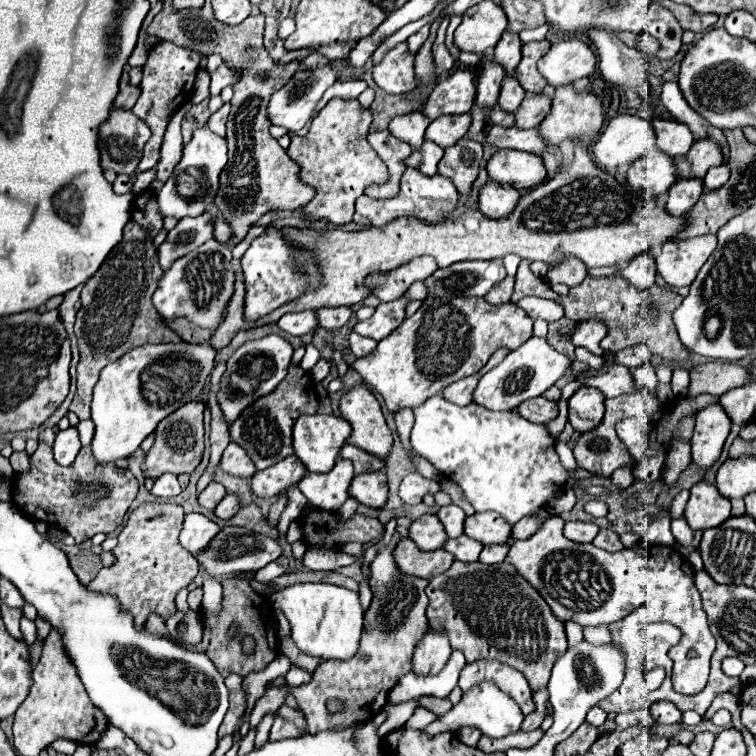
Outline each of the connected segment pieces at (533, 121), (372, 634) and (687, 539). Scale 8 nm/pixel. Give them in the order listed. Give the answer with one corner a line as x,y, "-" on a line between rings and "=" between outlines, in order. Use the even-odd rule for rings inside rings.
526,94
520,108
516,110
516,126
518,128
536,128
550,114
552,98
548,94
=
394,532
390,546
382,550
376,556
376,560
370,564
372,568
370,588
374,598
368,612
364,614
364,632
358,652
348,660
324,660
314,670
310,684
302,684
300,688
292,690
298,708
308,718
308,732
312,734
330,730
338,724
350,726
376,716
386,704
390,688
400,680
400,676
410,672
412,652
430,628
426,618
428,598
424,594
428,580
416,576
404,576
394,566
392,548
398,542
398,538
400,534
-
328,700
338,700
342,704
342,710
330,712
326,708
=
674,518
672,520
672,534
678,540
678,544
682,546
692,546
698,548
700,540
702,540
702,530
692,530
684,518

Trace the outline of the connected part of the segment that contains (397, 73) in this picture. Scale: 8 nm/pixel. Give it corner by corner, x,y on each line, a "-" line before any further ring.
406,42
392,48
384,60
374,66
374,82
388,94
408,94
416,88
414,54
408,52

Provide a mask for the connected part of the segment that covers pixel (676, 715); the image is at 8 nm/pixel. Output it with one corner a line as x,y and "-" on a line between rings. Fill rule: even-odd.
666,700
652,704
650,714
652,714
656,724
676,724
682,718
682,712
676,708
676,704
666,702

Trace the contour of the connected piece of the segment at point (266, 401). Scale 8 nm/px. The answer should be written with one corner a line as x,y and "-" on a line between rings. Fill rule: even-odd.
290,364
286,378
274,388
274,392
260,396
234,424
228,426
230,430
230,440
240,444
248,456
252,458
256,470
264,470
286,456
294,454
292,448
292,426
302,414
316,414
318,412
318,398
316,398
316,388
308,372
304,372
300,366

